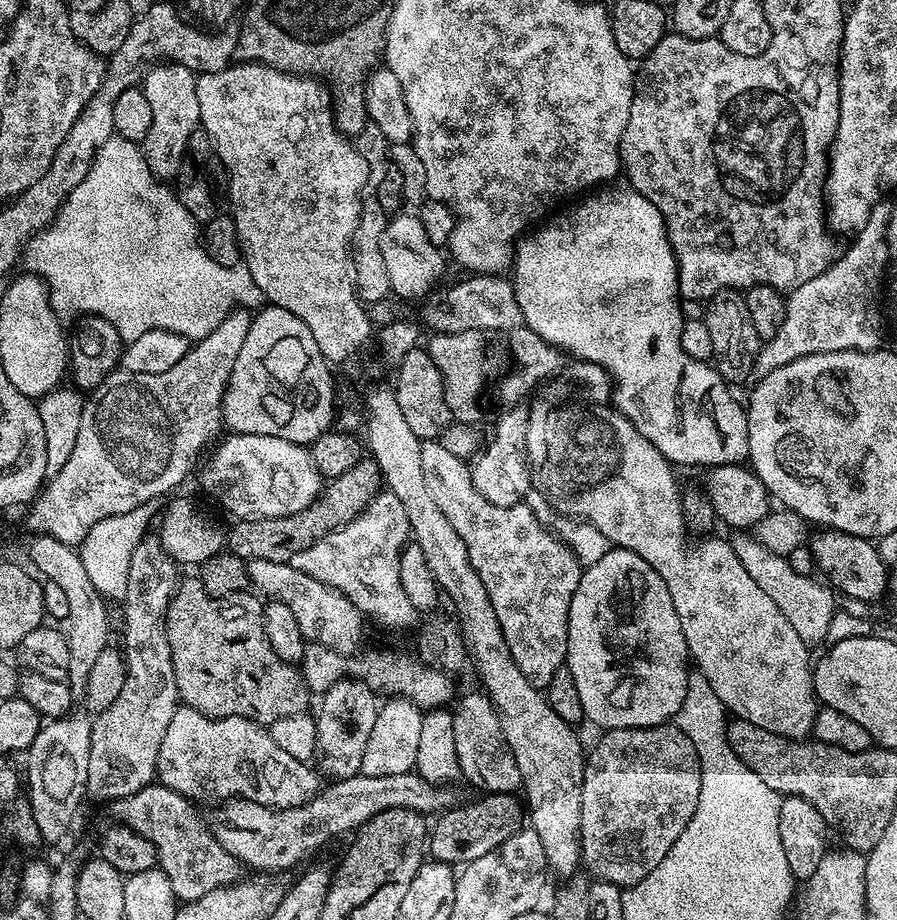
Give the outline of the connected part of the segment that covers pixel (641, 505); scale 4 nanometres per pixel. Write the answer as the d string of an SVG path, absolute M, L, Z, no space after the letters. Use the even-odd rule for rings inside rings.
M560 378L545 383L535 393L535 396L537 395L536 401L531 402L528 409L524 450L534 477L535 487L544 493L561 517L575 518L577 521L592 524L606 536L612 546L625 548L634 554L638 554L638 558L646 561L659 574L662 582L666 582L666 590L670 590L670 602L674 602L674 610L678 610L678 622L682 622L682 634L686 634L686 646L688 647L691 663L704 675L706 682L710 682L710 686L714 686L714 694L718 694L718 698L723 702L725 709L733 717L750 722L754 726L762 726L762 730L770 730L770 734L784 736L787 740L805 739L811 733L812 723L818 711L816 691L812 685L814 660L813 657L808 657L809 645L798 636L794 627L790 626L789 619L774 604L773 599L754 582L753 578L750 578L727 539L719 540L716 534L709 535L707 538L690 539L687 526L684 524L683 508L680 505L682 489L676 485L676 476L672 473L675 472L673 465L669 464L667 458L656 449L654 442L642 438L642 434L638 434L634 425L621 412L617 412L615 407L595 402L585 402L583 399L580 401L572 393L573 385L568 384L563 384Z

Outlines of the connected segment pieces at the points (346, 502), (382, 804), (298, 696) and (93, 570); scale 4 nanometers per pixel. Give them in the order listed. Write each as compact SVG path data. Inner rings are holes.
M362 458L354 466L350 466L346 474L338 474L338 478L327 481L317 499L304 510L282 517L237 519L236 525L232 529L228 528L226 532L227 551L246 561L261 559L287 564L294 558L294 554L306 550L326 534L336 532L364 512L364 507L378 495L381 488L382 477L376 461Z
M416 771L406 774L386 774L385 776L351 776L345 780L332 780L328 785L321 787L315 796L309 798L305 804L299 804L293 808L267 808L258 802L250 802L233 798L223 801L220 808L210 816L210 827L212 833L230 850L230 854L235 860L240 861L241 865L257 868L255 871L260 874L275 874L283 868L292 868L295 864L306 859L311 852L322 847L334 839L335 836L344 836L348 831L359 829L361 824L366 823L374 814L378 814L387 808L409 808L421 814L439 814L453 807L452 788L431 784L426 782L426 778L419 776Z
M198 578L181 579L172 593L172 601L166 610L164 625L170 642L170 658L174 662L174 678L180 700L203 716L237 716L253 720L256 724L271 726L278 718L298 714L309 706L310 689L300 668L290 662L282 662L266 638L264 625L265 601L251 591L211 596Z
M161 497L148 499L133 510L124 514L111 515L110 518L100 519L90 529L86 538L78 546L78 551L86 574L105 599L123 601L126 594L126 579L129 574L130 555L134 548L144 539L149 531L149 524L161 513L164 502Z

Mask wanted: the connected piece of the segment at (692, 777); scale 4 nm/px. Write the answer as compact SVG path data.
M675 723L645 728L610 728L587 753L582 782L582 822L580 823L580 855L589 877L612 883L621 890L632 888L662 858L666 850L678 842L678 834L686 830L686 822L694 818L700 789L700 763L694 742L682 734Z

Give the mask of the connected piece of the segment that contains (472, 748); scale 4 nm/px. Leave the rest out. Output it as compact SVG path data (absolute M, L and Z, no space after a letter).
M483 691L468 692L464 697L457 699L452 712L454 722L454 750L458 750L458 762L463 779L472 780L476 776L478 783L484 787L485 793L515 793L520 788L518 762L514 762L514 754L502 734L502 726L498 722L498 714L490 702L490 698Z

